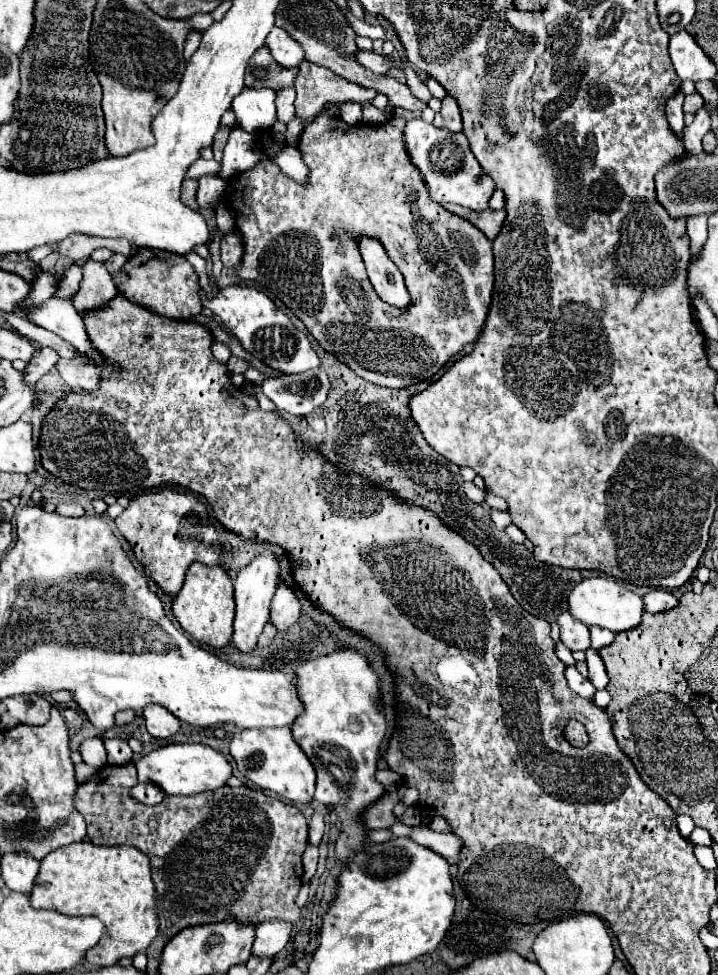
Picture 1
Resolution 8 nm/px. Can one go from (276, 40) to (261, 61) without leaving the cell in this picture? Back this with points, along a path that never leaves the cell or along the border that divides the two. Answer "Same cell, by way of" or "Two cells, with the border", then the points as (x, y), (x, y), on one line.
Two cells, with the border (266, 44), (268, 50), (271, 52), (272, 58), (275, 58), (275, 61), (280, 66), (286, 68), (298, 68)

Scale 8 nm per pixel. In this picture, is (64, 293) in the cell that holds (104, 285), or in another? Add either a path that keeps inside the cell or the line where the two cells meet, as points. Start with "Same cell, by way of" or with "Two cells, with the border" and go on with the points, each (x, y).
Two cells, with the border (72, 301), (73, 297), (77, 294), (77, 291), (79, 291), (80, 289), (80, 284), (82, 281), (82, 266)

